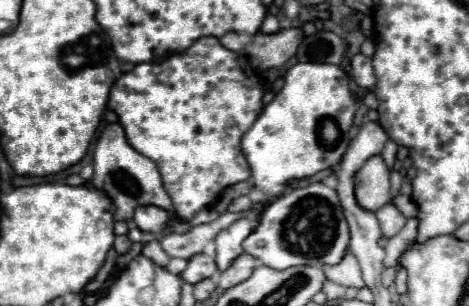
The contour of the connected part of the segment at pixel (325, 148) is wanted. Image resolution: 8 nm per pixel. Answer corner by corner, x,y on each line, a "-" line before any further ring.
298,62
288,68
282,90
242,136
242,152
250,164
252,182
268,200
280,196
288,180
312,176
340,162
350,142
348,130
356,110
348,82
348,74
334,64

